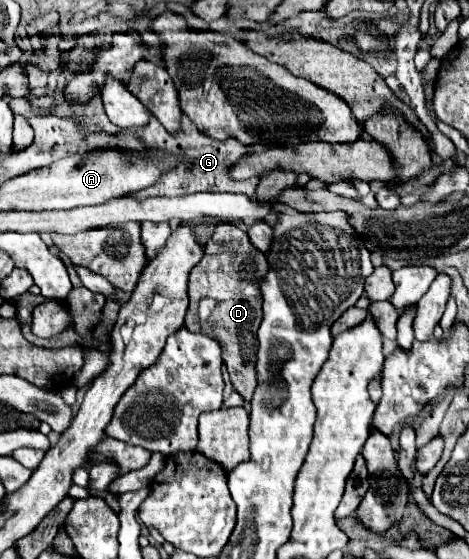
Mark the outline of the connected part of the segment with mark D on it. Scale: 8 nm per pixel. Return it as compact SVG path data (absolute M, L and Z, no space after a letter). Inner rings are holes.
M217 224L213 236L205 246L201 262L191 270L189 276L189 310L185 314L185 328L219 342L223 362L231 376L231 384L245 402L251 402L253 390L257 386L257 328L263 318L263 298L259 282L261 278L265 278L267 270L269 264L265 254L253 248L247 232L233 224ZM203 296L215 298L217 306L211 314L201 316L199 304Z

